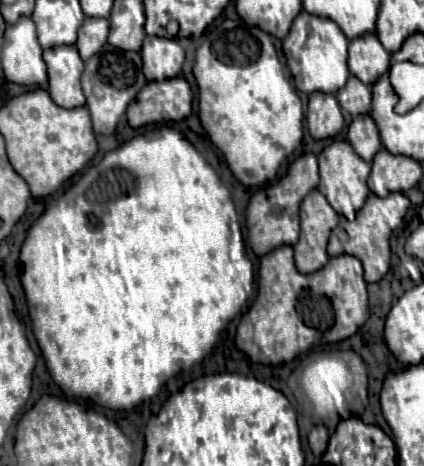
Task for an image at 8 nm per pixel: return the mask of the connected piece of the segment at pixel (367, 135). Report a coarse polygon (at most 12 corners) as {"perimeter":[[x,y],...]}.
{"perimeter":[[370,115],[350,123],[348,141],[368,163],[382,149]]}

